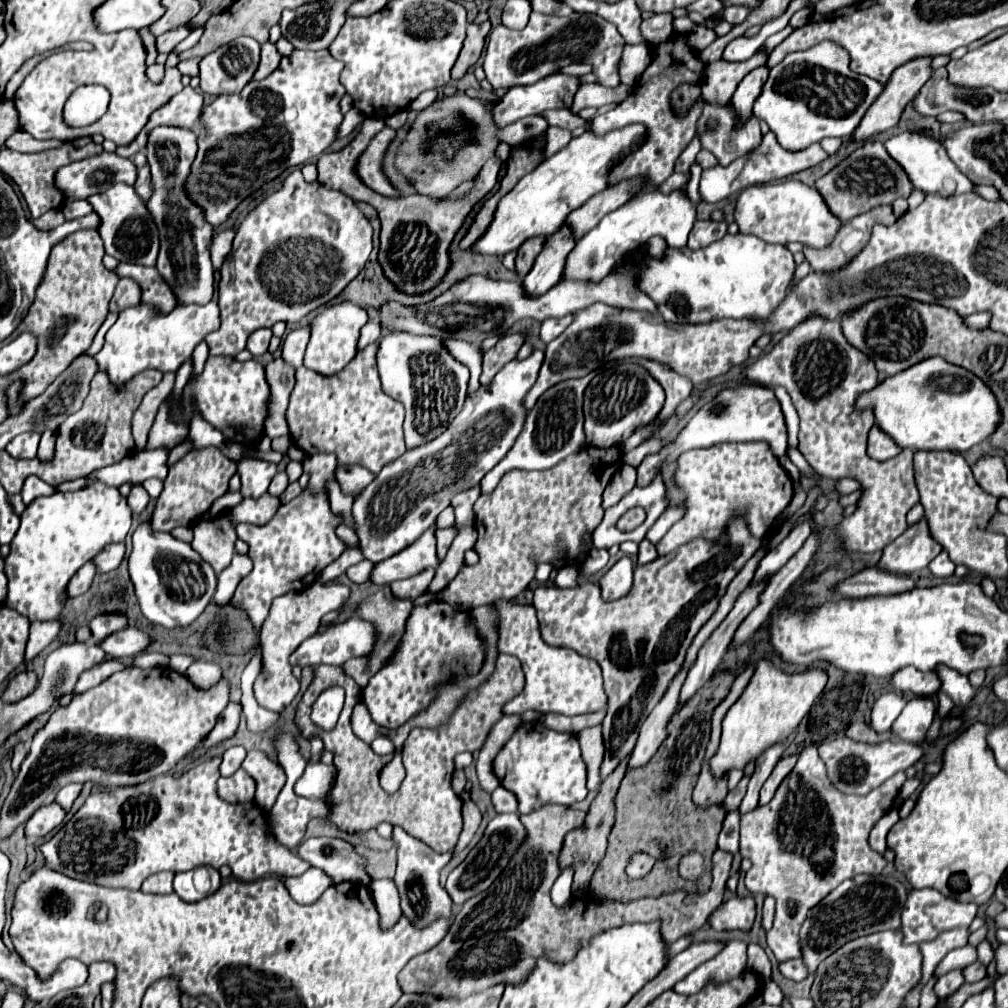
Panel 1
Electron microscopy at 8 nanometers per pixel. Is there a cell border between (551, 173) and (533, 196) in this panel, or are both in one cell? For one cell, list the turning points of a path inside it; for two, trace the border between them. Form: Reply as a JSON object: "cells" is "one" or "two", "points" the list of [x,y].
{"cells":"one","points":[[539,185]]}

